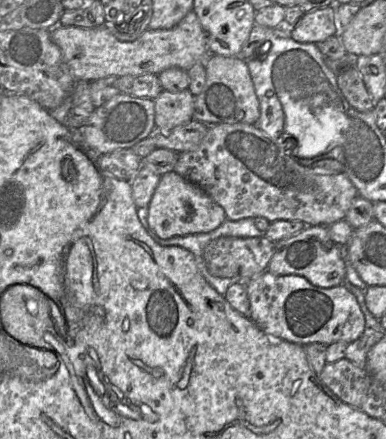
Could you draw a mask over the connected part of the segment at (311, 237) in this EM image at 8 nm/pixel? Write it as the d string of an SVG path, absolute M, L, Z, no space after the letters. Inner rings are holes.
M307 226L301 232L275 242L267 270L275 275L301 275L318 287L338 286L346 277L346 264L341 256L340 246L342 245L332 240L327 226Z

